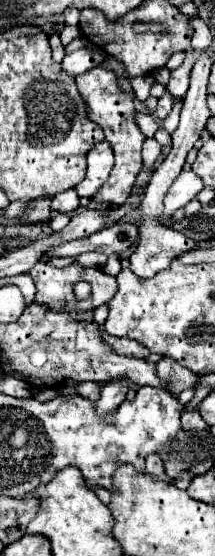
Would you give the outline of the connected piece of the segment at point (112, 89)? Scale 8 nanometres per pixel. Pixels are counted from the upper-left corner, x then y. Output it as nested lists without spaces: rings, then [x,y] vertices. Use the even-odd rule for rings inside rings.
[[[96,67],[96,69],[90,69],[84,75],[78,75],[76,85],[78,85],[80,95],[84,97],[90,121],[94,121],[102,127],[102,131],[106,135],[106,141],[112,145],[112,151],[114,151],[114,157],[116,157],[116,163],[112,167],[112,173],[110,173],[108,181],[96,191],[96,195],[92,199],[96,203],[102,203],[102,205],[118,207],[128,199],[128,195],[134,187],[136,173],[140,173],[140,169],[142,169],[140,151],[142,151],[142,143],[144,143],[146,137],[138,129],[136,121],[134,121],[134,115],[132,115],[136,111],[134,109],[134,97],[118,85],[118,77],[114,75],[114,71],[108,71],[104,67]]]

